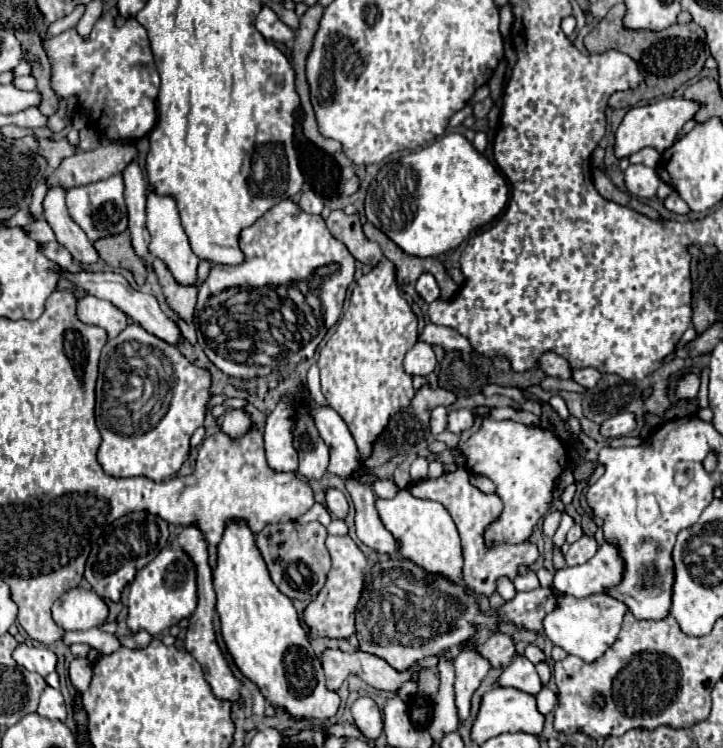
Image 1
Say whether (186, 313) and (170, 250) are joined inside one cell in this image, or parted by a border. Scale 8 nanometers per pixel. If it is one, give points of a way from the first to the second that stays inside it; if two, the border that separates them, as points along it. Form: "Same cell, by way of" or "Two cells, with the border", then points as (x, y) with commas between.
Two cells, with the border (149, 257), (156, 257), (163, 261), (171, 275), (173, 275), (173, 279), (179, 285), (184, 285), (185, 287), (197, 284), (198, 268), (201, 263)

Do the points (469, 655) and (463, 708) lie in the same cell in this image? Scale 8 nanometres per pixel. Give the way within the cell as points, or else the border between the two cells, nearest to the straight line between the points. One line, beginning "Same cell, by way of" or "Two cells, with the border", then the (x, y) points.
Same cell, by way of (461, 694)

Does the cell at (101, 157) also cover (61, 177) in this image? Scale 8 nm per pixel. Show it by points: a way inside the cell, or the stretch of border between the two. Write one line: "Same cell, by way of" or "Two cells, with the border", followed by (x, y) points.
Same cell, by way of (67, 170)

